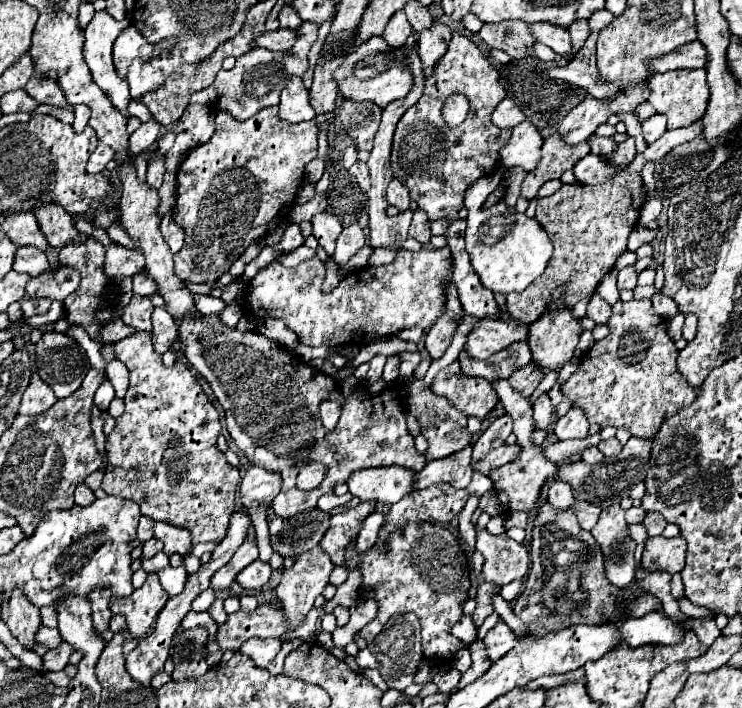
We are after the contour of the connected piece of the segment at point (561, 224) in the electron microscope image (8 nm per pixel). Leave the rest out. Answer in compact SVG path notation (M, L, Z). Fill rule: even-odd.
M620 170L610 182L606 184L598 184L598 186L580 186L580 184L564 184L558 192L554 192L548 198L540 198L538 200L538 208L536 208L536 220L546 228L552 244L554 244L554 254L548 262L548 268L544 270L542 276L538 276L534 280L534 284L530 284L526 290L522 292L510 292L506 296L506 308L510 312L512 318L524 322L524 324L532 324L540 314L544 314L550 308L552 302L552 292L554 288L566 284L566 296L564 302L568 306L578 304L584 296L588 296L590 292L596 290L596 286L600 284L600 280L614 268L616 258L626 250L626 240L628 234L634 230L640 208L646 200L646 192L644 192L644 184L642 178L638 174L630 174L626 170Z

